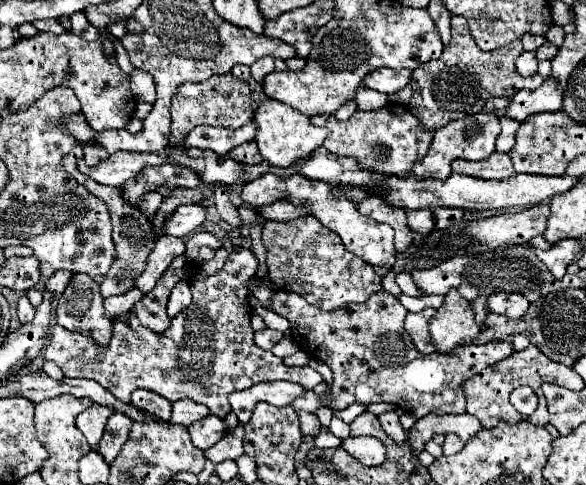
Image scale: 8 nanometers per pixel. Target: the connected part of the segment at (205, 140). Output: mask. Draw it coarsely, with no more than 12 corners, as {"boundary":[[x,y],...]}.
{"boundary":[[195,127],[181,149],[199,147],[227,155],[255,137],[243,129]]}

